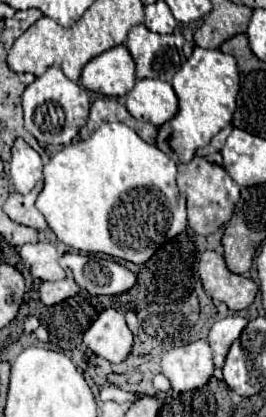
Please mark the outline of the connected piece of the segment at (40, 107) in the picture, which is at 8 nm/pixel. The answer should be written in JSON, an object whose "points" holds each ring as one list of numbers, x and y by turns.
{"points":[[51,67,45,71,45,75,37,77,23,91,21,103,23,103,23,113,25,113,25,129,41,145,67,145,67,143,71,143,71,139,87,123,87,115,89,115,87,89,83,85,67,79,59,67]]}

